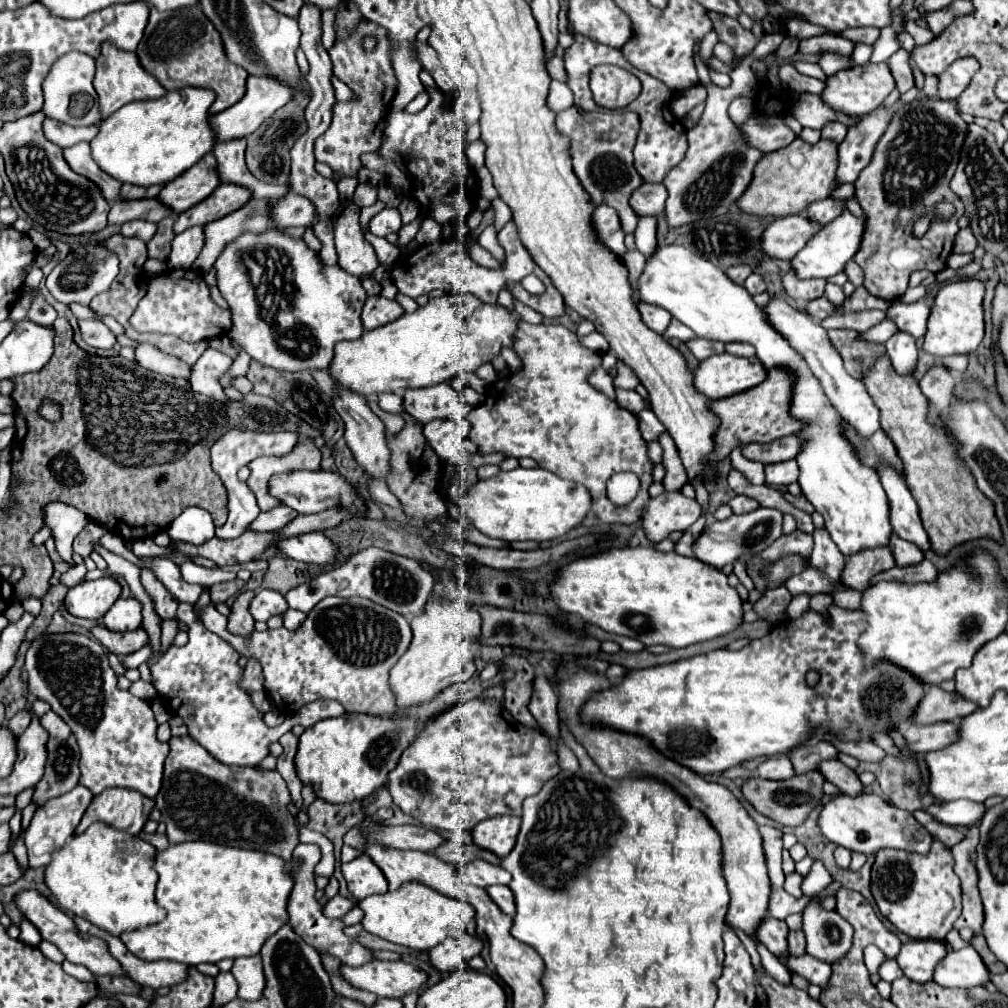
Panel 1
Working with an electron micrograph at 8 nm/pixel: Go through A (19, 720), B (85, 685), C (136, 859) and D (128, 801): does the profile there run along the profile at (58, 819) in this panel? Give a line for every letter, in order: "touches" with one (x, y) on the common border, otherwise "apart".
A: apart
B: touches (87, 788)
C: touches (57, 849)
D: touches (83, 815)

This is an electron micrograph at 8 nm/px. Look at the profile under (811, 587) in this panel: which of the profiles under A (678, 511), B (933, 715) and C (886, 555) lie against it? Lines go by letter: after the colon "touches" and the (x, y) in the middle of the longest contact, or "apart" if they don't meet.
A: apart
B: apart
C: touches (842, 570)

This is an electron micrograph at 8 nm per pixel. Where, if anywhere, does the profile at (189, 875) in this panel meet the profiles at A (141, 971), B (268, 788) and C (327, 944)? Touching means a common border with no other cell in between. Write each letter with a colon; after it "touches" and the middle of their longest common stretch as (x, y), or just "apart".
A: touches (149, 960)
B: touches (234, 846)
C: touches (292, 888)

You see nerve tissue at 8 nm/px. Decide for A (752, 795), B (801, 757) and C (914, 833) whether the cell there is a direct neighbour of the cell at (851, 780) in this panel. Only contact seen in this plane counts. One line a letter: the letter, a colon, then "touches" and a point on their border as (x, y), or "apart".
A: touches (822, 774)
B: touches (825, 760)
C: touches (851, 795)

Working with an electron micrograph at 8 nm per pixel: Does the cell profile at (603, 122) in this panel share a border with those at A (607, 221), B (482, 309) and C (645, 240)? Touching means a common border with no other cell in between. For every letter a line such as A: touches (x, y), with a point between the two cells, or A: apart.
A: touches (616, 213)
B: apart
C: touches (636, 226)

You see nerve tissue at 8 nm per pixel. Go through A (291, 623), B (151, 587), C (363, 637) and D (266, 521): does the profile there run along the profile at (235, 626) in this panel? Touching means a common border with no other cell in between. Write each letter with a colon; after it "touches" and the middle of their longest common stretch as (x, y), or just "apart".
A: apart
B: apart
C: touches (236, 634)
D: apart

